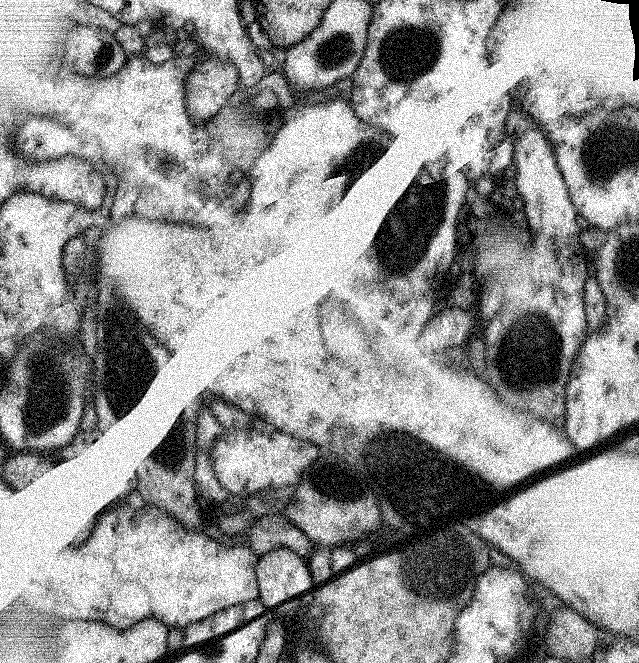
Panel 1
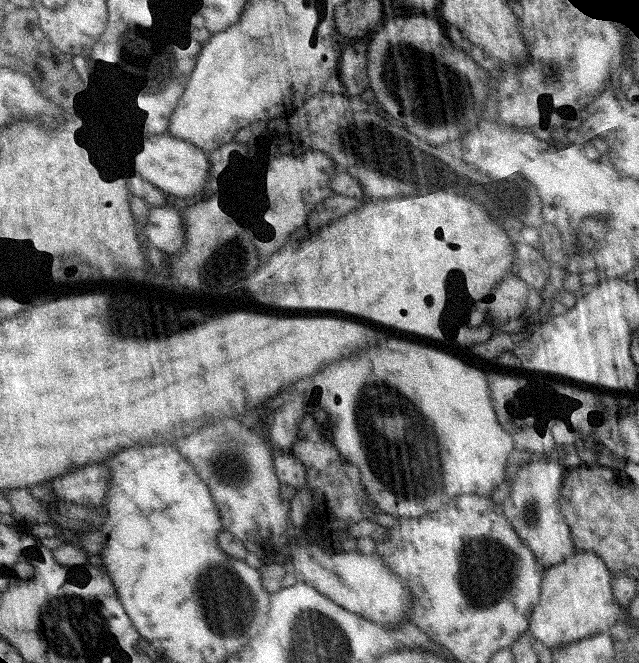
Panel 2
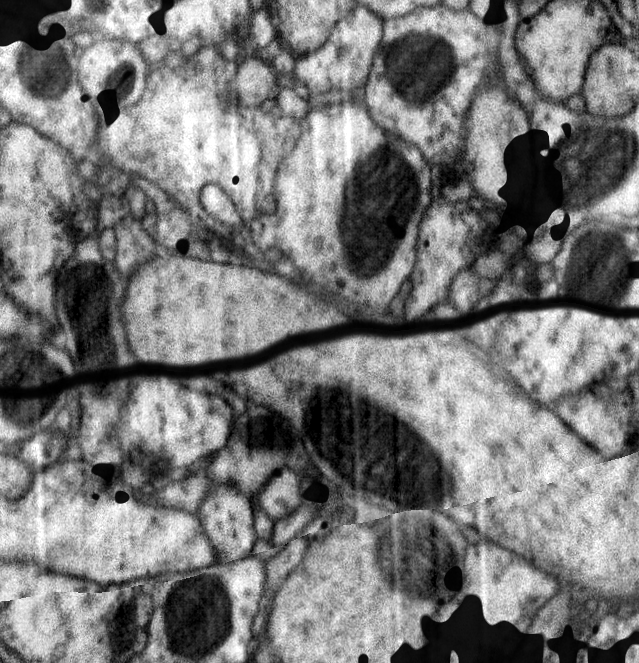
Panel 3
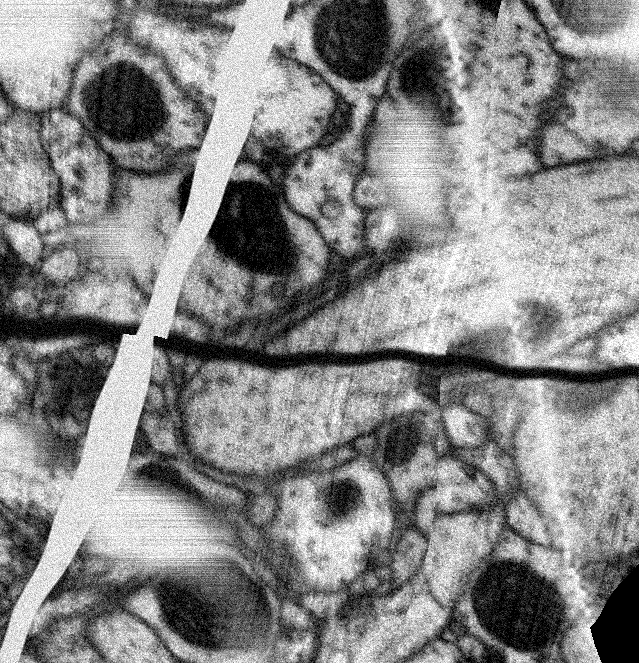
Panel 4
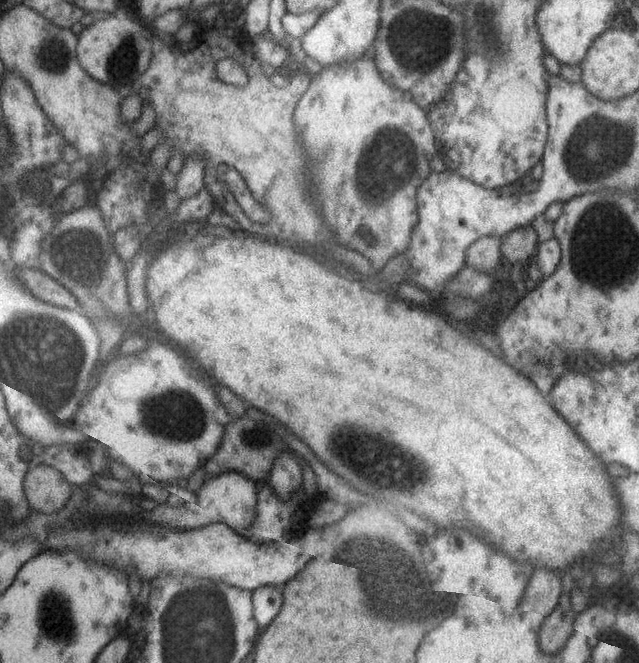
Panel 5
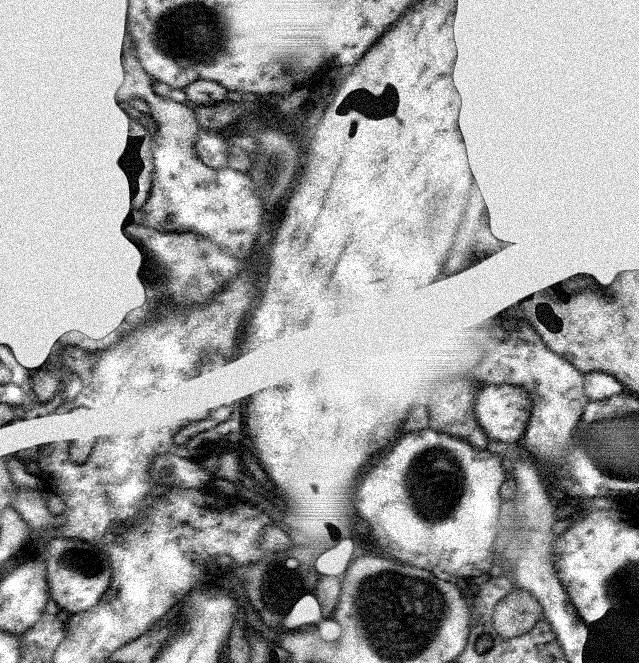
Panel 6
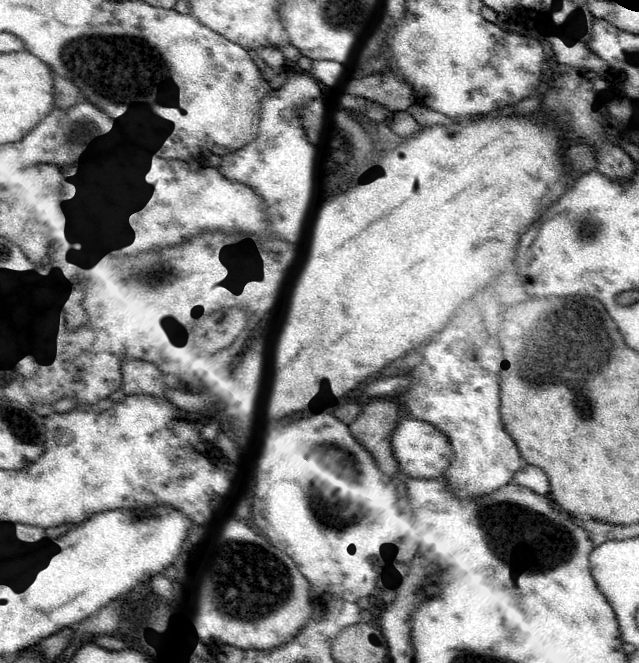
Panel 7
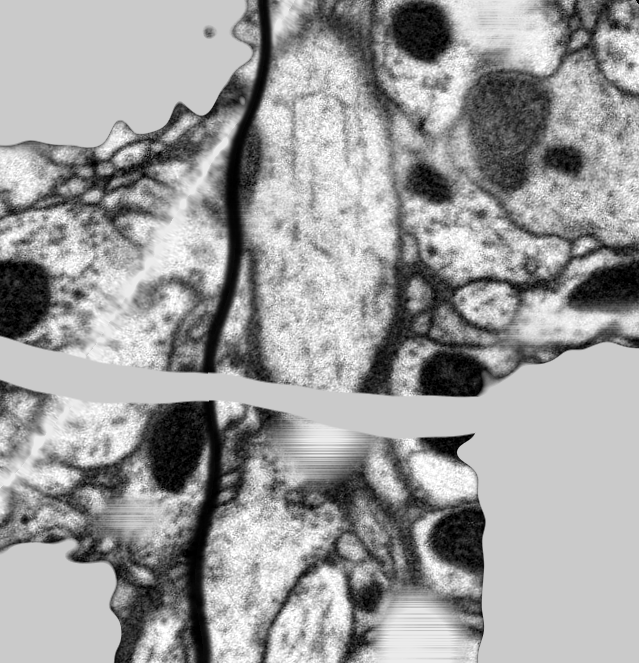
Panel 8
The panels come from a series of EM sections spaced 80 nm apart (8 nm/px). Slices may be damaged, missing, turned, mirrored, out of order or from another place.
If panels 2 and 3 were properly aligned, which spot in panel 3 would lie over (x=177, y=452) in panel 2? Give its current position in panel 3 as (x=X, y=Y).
(x=509, y=365)

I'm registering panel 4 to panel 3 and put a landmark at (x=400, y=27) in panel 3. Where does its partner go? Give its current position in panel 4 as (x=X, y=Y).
(x=82, y=98)

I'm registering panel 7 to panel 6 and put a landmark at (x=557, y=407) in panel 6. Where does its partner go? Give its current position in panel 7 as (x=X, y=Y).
(x=482, y=473)

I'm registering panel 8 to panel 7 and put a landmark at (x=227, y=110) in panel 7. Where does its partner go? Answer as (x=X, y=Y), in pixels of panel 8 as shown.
(x=97, y=253)

